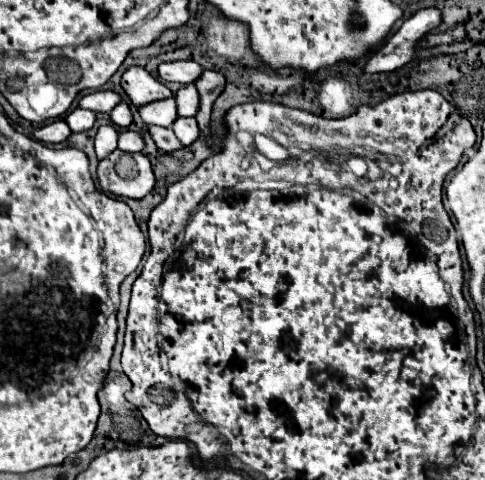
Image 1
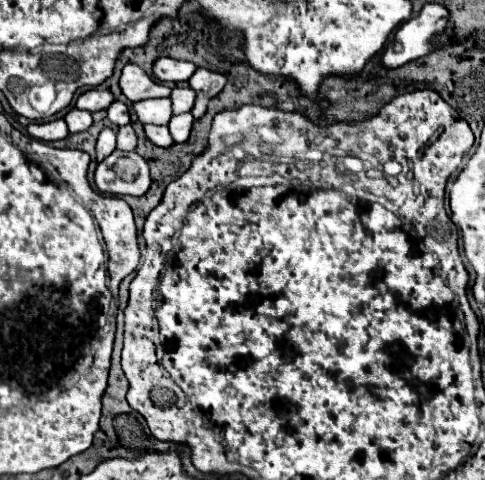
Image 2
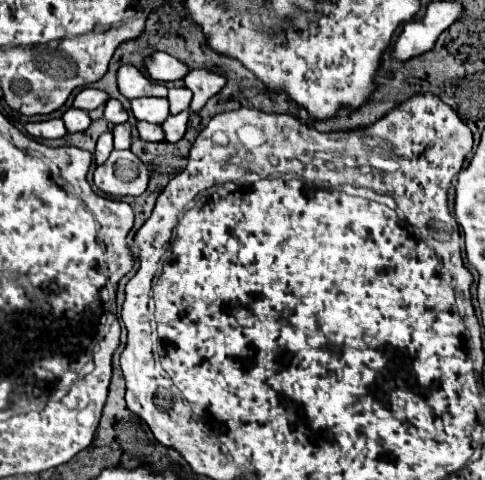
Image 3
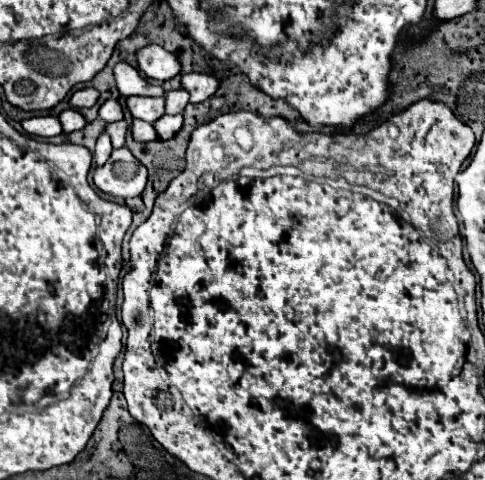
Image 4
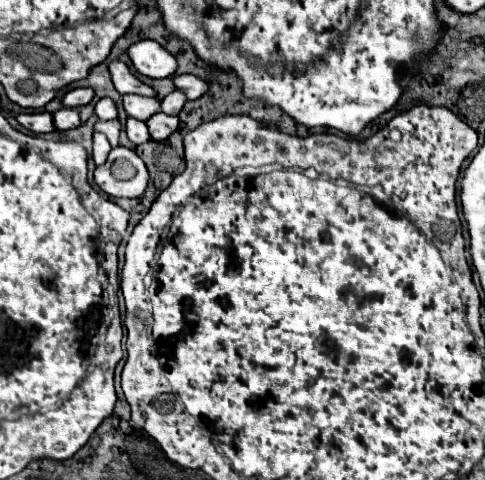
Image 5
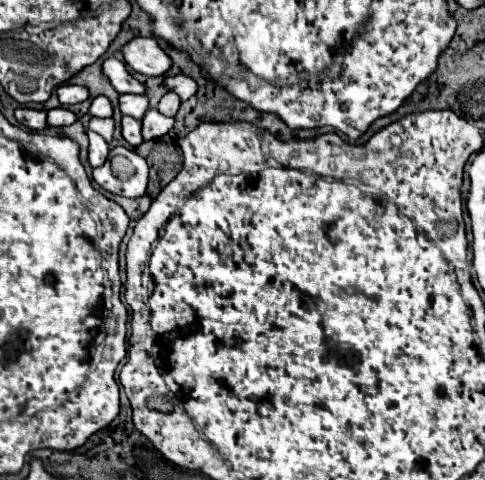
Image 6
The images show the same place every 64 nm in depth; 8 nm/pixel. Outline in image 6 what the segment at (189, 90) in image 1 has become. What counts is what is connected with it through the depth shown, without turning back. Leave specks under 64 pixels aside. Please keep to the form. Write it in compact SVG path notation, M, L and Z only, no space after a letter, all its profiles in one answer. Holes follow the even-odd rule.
M168 92L166 96L162 96L160 104L158 104L158 110L164 114L164 116L176 116L178 108L180 108L180 96L176 92Z

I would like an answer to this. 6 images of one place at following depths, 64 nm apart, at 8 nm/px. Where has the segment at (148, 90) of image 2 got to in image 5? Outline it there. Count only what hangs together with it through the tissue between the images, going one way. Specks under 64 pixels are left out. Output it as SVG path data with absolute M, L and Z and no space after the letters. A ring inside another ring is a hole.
M116 60L110 64L110 74L116 90L124 94L140 94L140 96L156 96L156 90L144 84L124 62Z

